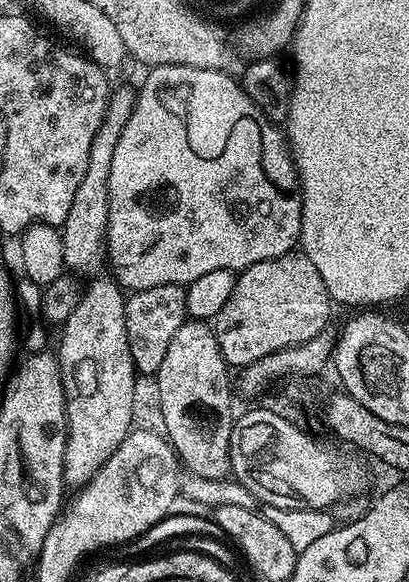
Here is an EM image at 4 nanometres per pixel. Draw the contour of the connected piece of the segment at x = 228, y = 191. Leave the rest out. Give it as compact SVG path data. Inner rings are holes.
M156 66L149 71L146 83L142 91L137 91L132 108L132 116L128 116L128 124L120 132L120 140L116 144L116 153L112 156L112 173L108 176L108 228L106 229L106 252L108 255L108 270L115 282L122 287L123 291L133 292L144 288L156 288L160 284L176 284L186 286L192 280L200 280L207 272L217 270L232 270L241 272L248 269L252 264L260 264L260 260L272 260L276 256L284 256L291 253L300 242L300 224L302 223L302 188L298 184L298 170L294 166L294 155L290 153L288 139L275 123L271 122L268 116L257 104L246 95L243 83L237 77L230 77L229 74L220 70L209 70L208 68L192 68L186 66ZM154 213L162 214L162 218L170 226L150 226L154 222Z

